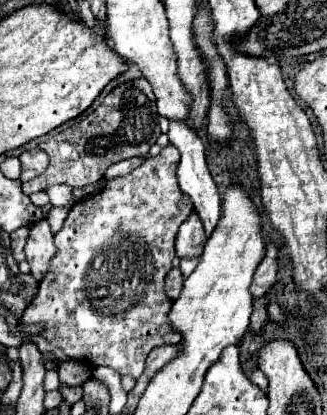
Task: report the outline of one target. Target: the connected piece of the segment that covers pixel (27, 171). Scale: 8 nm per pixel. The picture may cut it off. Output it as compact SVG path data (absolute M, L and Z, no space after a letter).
M39 148L25 150L19 156L19 160L21 160L21 176L19 176L21 182L27 182L27 180L43 174L47 170L47 162L49 162L47 154L43 150L39 150Z

